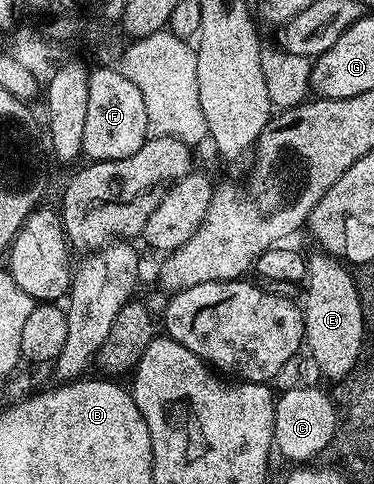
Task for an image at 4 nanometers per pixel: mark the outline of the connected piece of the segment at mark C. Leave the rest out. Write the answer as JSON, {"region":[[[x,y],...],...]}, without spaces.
{"region":[[[292,387],[289,391],[279,392],[276,408],[274,409],[274,437],[272,442],[277,452],[281,451],[288,459],[293,459],[293,464],[304,465],[315,455],[320,455],[324,450],[332,447],[332,438],[335,437],[338,424],[336,407],[332,403],[332,396],[327,390],[320,387]]]}

